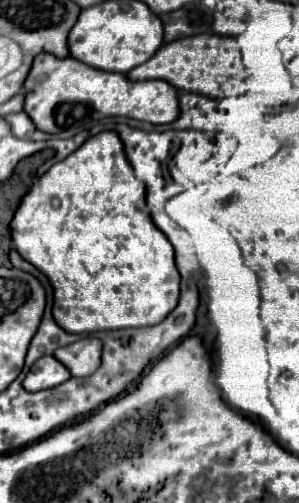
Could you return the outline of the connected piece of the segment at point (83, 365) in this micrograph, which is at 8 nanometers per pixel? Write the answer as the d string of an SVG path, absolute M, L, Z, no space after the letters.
M86 337L54 351L54 357L72 373L72 377L90 377L100 367L102 341Z

